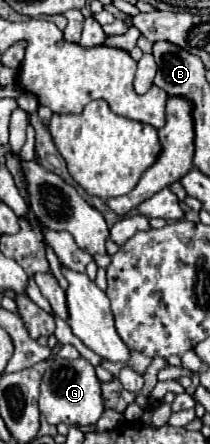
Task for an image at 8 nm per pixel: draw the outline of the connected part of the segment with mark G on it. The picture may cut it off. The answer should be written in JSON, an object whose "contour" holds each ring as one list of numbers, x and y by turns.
{"contour":[[77,357,73,361,55,359,53,365,43,373,39,411,51,425,95,425,105,411,101,381,95,375,95,367,85,357]]}

